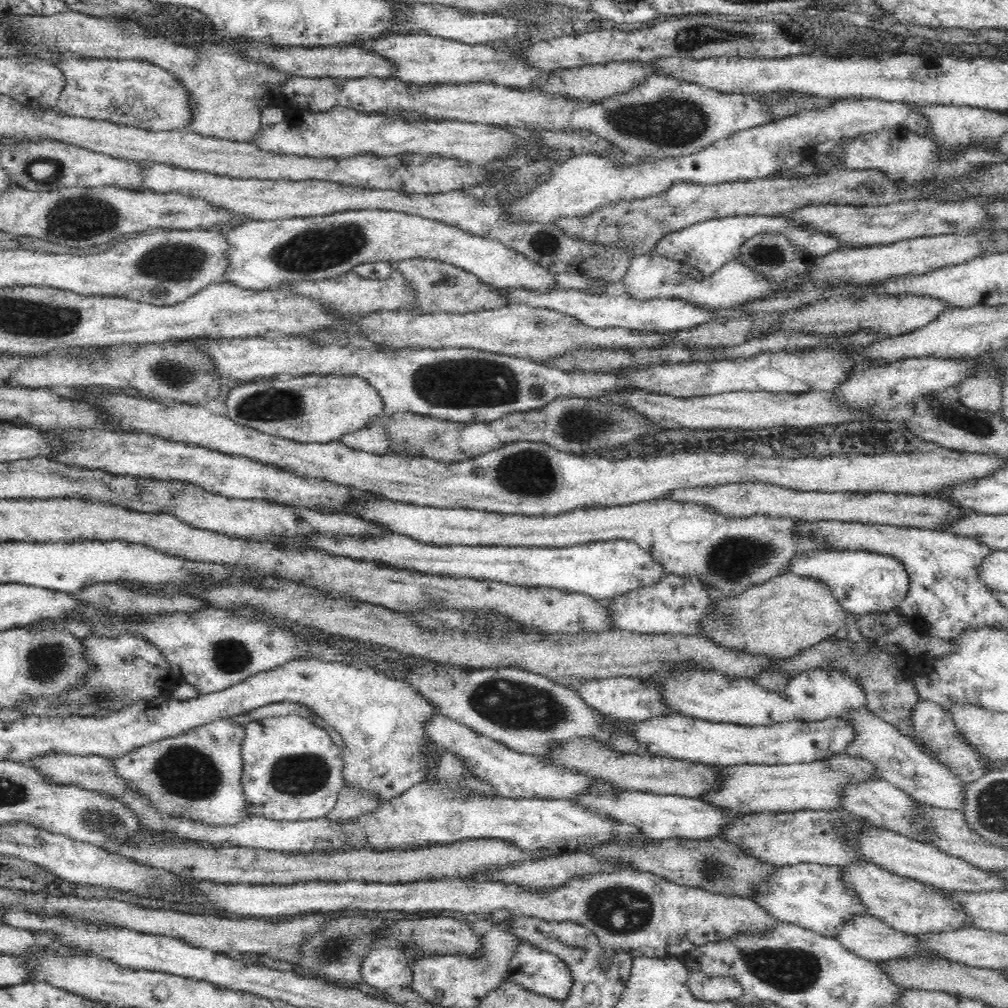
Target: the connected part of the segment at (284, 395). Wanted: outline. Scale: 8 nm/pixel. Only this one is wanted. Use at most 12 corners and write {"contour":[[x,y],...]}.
{"contour":[[338,374],[236,383],[233,423],[304,444],[383,413],[368,381]]}

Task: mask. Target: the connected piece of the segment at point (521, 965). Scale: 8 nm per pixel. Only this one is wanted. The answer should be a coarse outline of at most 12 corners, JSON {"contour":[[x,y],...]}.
{"contour":[[526,941],[506,965],[512,981],[542,997],[568,998],[560,957]]}

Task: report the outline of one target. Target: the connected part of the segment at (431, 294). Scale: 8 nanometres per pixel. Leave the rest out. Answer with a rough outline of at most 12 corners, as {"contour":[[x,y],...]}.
{"contour":[[427,257],[396,267],[418,313],[478,312],[510,304],[504,289]]}

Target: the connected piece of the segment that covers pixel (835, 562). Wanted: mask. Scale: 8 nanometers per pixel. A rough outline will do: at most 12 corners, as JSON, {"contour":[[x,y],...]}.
{"contour":[[817,548],[782,572],[824,583],[846,612],[886,614],[908,594],[904,564]]}

